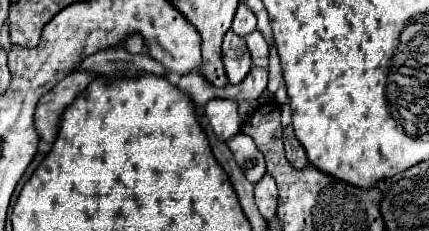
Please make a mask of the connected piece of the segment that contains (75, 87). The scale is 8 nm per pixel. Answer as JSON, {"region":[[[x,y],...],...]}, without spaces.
{"region":[[[74,71],[66,75],[56,87],[52,87],[42,99],[38,101],[36,113],[34,113],[34,125],[40,135],[40,141],[52,143],[56,139],[56,127],[62,111],[66,105],[70,105],[80,91],[86,89],[86,85],[94,79],[92,73],[86,71]]]}

